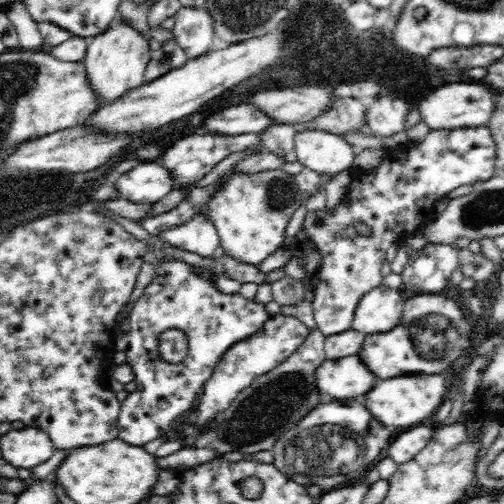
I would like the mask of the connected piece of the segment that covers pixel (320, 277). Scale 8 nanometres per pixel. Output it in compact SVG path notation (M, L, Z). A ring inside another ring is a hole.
M486 125L457 128L452 130L432 130L427 134L424 140L410 144L410 146L408 146L408 150L398 150L398 152L396 152L396 150L392 149L391 151L386 152L384 160L382 160L376 168L373 168L371 171L367 171L361 174L358 178L354 178L350 181L349 191L346 193L346 196L344 196L342 200L339 200L331 209L330 207L323 207L316 210L307 210L301 226L301 232L303 232L305 236L306 243L311 242L313 247L316 249L316 252L321 256L320 270L316 272L313 279L315 295L311 302L314 307L316 326L318 326L318 329L324 333L324 336L335 335L351 328L354 311L356 310L360 299L364 295L368 294L368 292L371 292L374 288L381 286L380 283L382 282L383 277L380 270L382 270L382 265L385 263L386 250L394 244L394 238L398 238L398 236L400 236L400 234L404 234L404 232L414 233L418 224L424 224L426 220L433 220L433 216L426 216L426 206L434 206L434 204L436 204L436 200L438 200L440 196L445 196L445 194L452 192L452 190L456 190L456 188L460 188L460 186L474 186L475 184L484 182L485 180L496 176L496 150L496 141L494 141L491 130ZM317 217L321 217L325 221L325 225L323 227L313 227L312 222ZM356 224L366 224L368 227L372 226L372 235L369 237L362 236L362 234L360 234L360 230L356 228Z

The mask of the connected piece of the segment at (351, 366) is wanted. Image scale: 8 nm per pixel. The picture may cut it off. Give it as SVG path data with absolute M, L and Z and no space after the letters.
M358 355L336 360L324 359L315 370L315 385L325 399L342 400L365 395L374 386L374 375Z

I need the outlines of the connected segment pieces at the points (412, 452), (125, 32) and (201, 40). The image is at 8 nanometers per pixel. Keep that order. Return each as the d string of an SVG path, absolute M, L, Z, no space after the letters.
M416 426L412 430L404 432L402 436L398 436L388 446L388 450L384 452L384 455L392 458L398 465L408 462L430 442L432 436L433 430L430 430L428 426Z
M124 20L118 22L114 28L109 27L108 30L92 36L83 64L102 104L115 101L131 88L142 86L152 49L153 45L145 34Z
M183 6L174 17L174 38L190 60L206 53L215 35L215 19L204 7Z

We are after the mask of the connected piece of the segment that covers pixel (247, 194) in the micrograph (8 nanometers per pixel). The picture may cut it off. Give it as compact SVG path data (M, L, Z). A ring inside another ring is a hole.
M234 165L215 182L215 191L201 204L199 214L216 229L226 257L256 266L268 256L276 256L282 246L284 229L294 214L302 192L295 175L284 169L236 171Z

